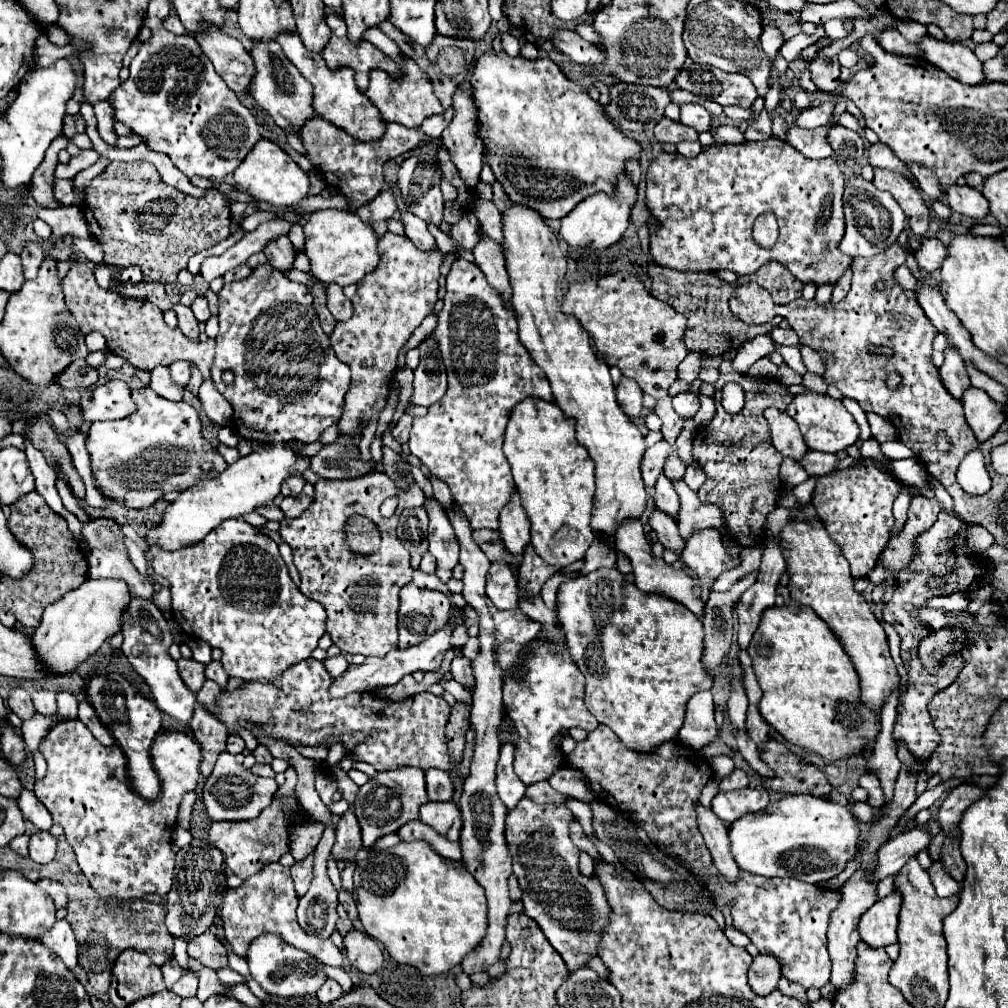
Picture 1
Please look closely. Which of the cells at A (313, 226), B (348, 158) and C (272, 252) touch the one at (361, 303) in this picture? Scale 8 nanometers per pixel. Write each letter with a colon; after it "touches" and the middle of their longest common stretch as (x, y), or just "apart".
A: touches (377, 264)
B: apart
C: apart

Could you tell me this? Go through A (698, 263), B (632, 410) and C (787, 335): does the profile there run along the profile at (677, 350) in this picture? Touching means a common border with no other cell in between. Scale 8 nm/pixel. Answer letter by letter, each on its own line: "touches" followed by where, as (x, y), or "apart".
A: apart
B: touches (635, 381)
C: apart

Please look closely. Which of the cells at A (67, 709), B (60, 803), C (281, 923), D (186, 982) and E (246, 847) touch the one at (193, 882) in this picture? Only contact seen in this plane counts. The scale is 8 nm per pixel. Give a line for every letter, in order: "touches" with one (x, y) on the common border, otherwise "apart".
A: apart
B: touches (172, 875)
C: touches (222, 903)
D: apart
E: touches (221, 852)

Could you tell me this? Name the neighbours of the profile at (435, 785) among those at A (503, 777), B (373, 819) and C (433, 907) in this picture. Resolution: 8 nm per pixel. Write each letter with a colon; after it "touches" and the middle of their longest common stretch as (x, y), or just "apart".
A: apart
B: touches (425, 786)
C: apart

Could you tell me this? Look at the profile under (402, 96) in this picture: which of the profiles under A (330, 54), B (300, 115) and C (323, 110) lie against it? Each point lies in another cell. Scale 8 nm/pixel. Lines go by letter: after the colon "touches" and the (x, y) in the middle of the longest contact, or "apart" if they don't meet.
A: touches (384, 74)
B: apart
C: touches (375, 107)

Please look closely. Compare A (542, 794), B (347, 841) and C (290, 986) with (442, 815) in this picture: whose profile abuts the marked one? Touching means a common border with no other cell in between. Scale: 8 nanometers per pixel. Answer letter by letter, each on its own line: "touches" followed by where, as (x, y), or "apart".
A: apart
B: apart
C: apart

